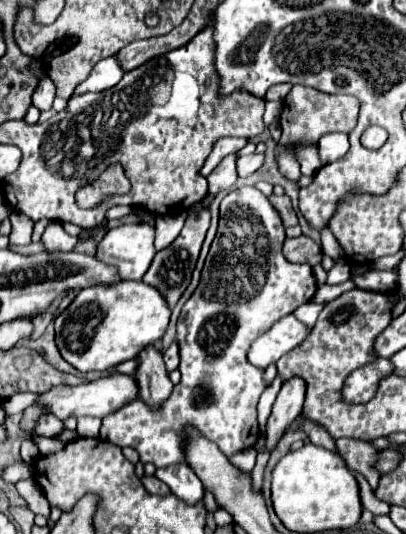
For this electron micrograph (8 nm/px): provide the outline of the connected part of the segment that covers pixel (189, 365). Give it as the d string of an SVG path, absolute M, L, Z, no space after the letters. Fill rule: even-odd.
M240 189L236 193L228 193L220 203L220 227L212 241L210 253L206 257L200 285L192 293L192 297L182 307L182 313L176 323L176 341L180 349L180 373L182 381L172 389L172 395L158 409L136 399L134 405L126 405L118 409L110 417L102 419L100 439L110 441L118 447L134 447L140 453L140 461L154 463L156 467L166 467L174 463L184 463L184 437L180 433L186 425L198 427L198 431L214 441L226 457L248 449L258 439L258 421L256 421L256 405L266 389L262 379L262 369L254 369L246 359L246 353L256 337L260 337L266 329L272 327L284 315L290 315L296 307L308 303L316 293L316 279L312 275L310 265L292 265L282 255L284 243L284 225L280 221L278 211L270 205L266 195L256 189ZM264 251L268 257L268 267L258 263L258 257L264 259Z

